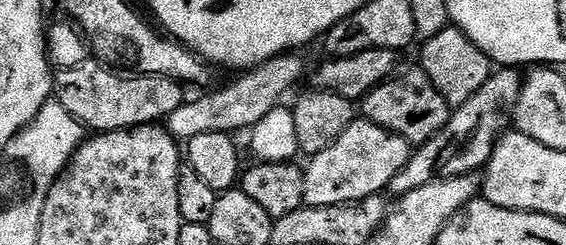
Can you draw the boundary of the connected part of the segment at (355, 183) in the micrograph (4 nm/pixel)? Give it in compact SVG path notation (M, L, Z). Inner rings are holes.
M356 120L325 152L310 155L305 176L305 203L309 206L349 206L363 204L374 194L384 193L390 181L406 168L413 147L399 134L366 120Z

